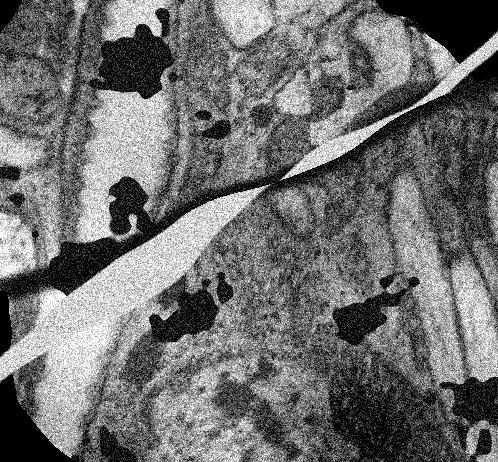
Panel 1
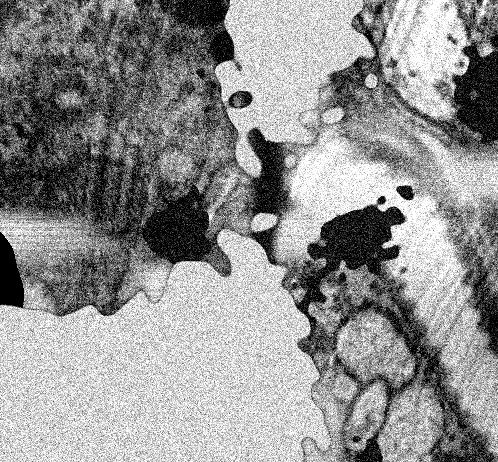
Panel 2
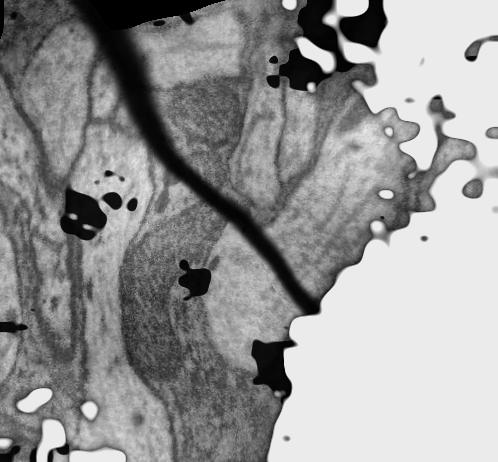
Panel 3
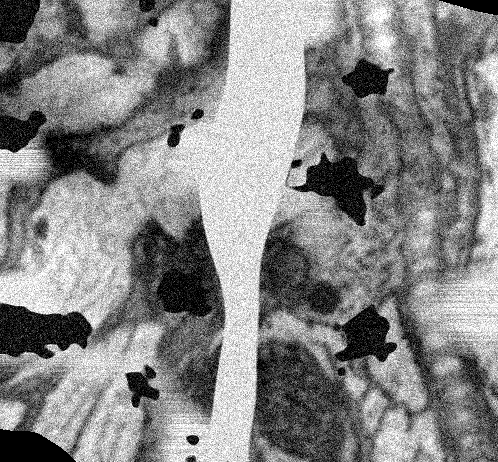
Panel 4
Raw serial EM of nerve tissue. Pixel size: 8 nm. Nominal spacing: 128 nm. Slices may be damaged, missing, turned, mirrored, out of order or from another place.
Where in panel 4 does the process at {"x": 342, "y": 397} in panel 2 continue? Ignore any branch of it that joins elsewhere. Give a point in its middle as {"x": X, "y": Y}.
{"x": 354, "y": 385}

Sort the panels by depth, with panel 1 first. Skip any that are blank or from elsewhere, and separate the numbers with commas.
1, 2, 4, 3

